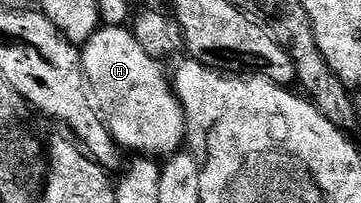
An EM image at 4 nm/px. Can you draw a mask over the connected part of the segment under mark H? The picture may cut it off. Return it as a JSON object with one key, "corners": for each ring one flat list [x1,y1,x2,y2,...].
{"corners":[[103,25,81,47,83,70,87,76,87,88,102,118,107,123,107,130,113,135,120,150,136,149,139,155,152,159,166,159,184,148,187,141,187,116,183,104,175,94,175,86,163,74,164,66,145,55,141,43,137,43,134,32,122,25]]}

